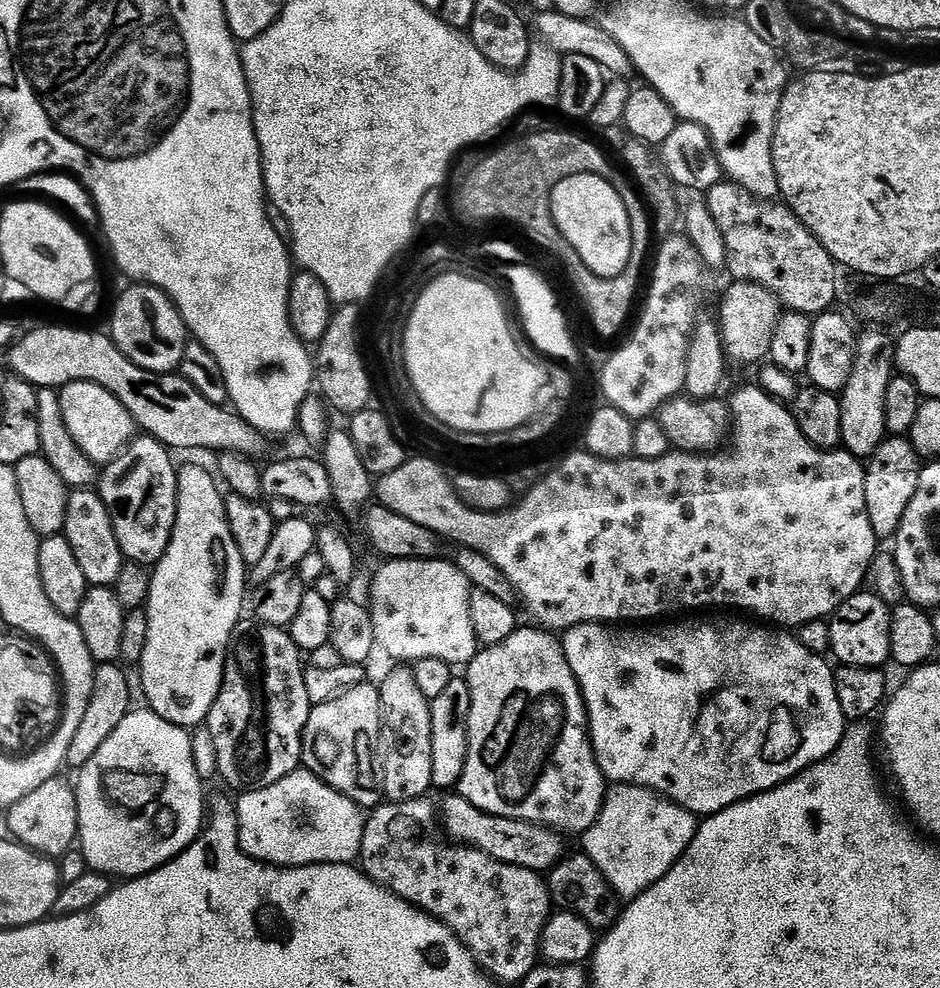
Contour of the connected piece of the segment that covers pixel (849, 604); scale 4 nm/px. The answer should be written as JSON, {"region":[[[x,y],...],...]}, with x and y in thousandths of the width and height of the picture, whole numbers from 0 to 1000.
{"region":[[[916,597],[902,607],[897,607],[880,629],[881,655],[884,663],[894,667],[895,673],[904,676],[936,676],[946,671],[947,658],[947,630],[949,621],[947,612],[931,598]]]}

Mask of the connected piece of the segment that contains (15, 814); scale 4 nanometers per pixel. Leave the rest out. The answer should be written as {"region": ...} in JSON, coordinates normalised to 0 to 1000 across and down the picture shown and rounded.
{"region":[[[66,785],[50,789],[40,800],[10,815],[5,822],[7,845],[39,863],[55,866],[57,862],[72,859],[80,851],[81,803],[76,790],[66,788]]]}

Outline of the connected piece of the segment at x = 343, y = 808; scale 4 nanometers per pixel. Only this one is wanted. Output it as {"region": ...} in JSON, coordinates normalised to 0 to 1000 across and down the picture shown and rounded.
{"region":[[[327,779],[307,780],[296,791],[291,791],[282,798],[271,798],[268,802],[254,803],[249,814],[249,825],[251,828],[251,845],[255,855],[255,861],[266,869],[278,874],[293,877],[295,879],[323,879],[327,874],[374,874],[381,866],[381,830],[379,834],[379,822],[381,815],[374,810],[369,810],[362,802],[356,802],[349,794],[345,793],[340,786]]]}

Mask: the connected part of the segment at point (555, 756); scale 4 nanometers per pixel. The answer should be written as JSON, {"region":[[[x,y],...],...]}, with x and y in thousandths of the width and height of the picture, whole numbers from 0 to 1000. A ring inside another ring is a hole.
{"region":[[[569,635],[547,639],[543,646],[538,646],[532,652],[526,652],[507,659],[505,666],[499,668],[496,673],[498,679],[498,725],[496,721],[496,756],[493,758],[494,773],[487,793],[487,802],[502,817],[520,826],[533,826],[544,830],[559,830],[562,834],[573,834],[576,838],[586,838],[597,844],[613,842],[619,844],[636,828],[638,817],[643,815],[643,803],[645,790],[638,776],[634,774],[634,767],[630,763],[630,755],[623,744],[623,723],[619,718],[619,705],[613,687],[609,685],[609,679],[600,669],[597,653],[590,643]]]}

